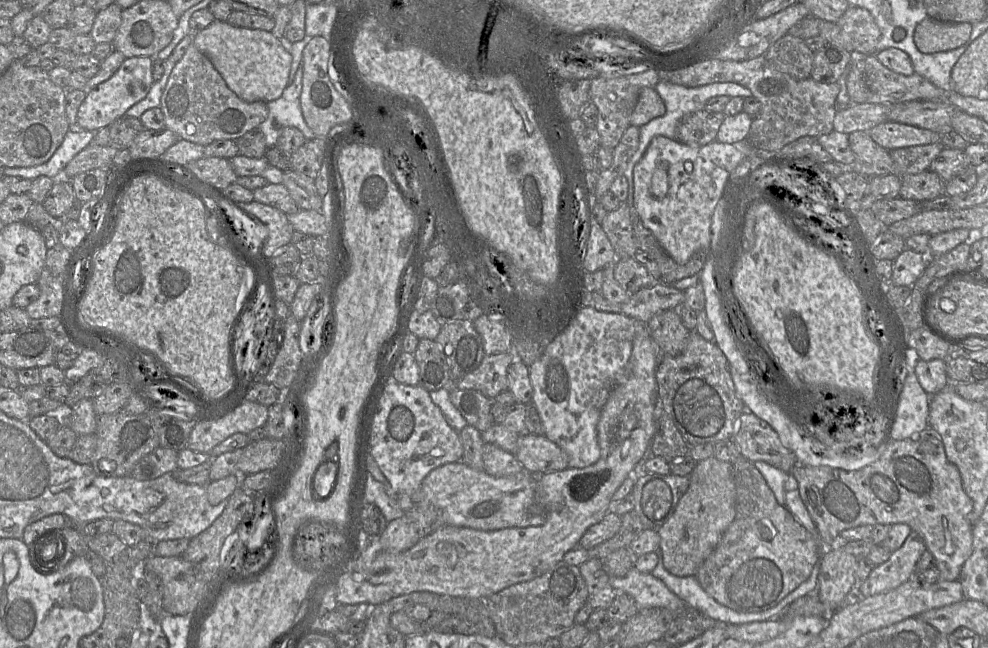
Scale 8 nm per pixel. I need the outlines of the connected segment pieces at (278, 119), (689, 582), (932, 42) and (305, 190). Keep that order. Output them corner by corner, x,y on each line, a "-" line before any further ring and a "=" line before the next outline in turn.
302,53
302,60
299,64
299,67
297,69
292,84
287,85
282,95
278,99
267,102
268,116
266,120
258,126
265,136
266,151
268,148
276,146
277,139
279,138
284,128
286,127
295,127
299,129
303,133
306,140
312,140
316,138
316,135
306,124
300,106
303,71
304,71
304,63
303,63
303,53
=
660,547
655,551
655,553
658,556
658,563
651,574
654,577
663,581
674,594
676,594
680,599
682,599
686,603
687,607
696,609
704,613
705,615
715,620
717,622
716,624
742,625
753,622
779,620
781,618
784,618
785,611
793,601
800,597
816,593
818,588
818,576
811,574
806,581
804,581
799,587
797,587
794,591
788,594
785,598
783,598
776,606
759,613
739,613
718,603
714,598
708,595
699,584
695,575
679,577
668,572
663,564
663,557
=
927,16
916,26
914,42
925,54
945,52
965,44
971,32
971,23
943,22
=
294,170
283,171
282,184
288,189
299,209
321,211
323,198
314,179

